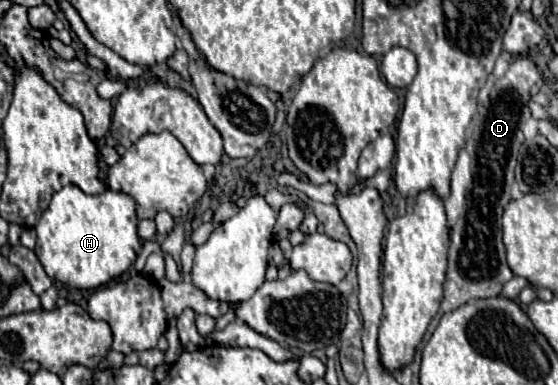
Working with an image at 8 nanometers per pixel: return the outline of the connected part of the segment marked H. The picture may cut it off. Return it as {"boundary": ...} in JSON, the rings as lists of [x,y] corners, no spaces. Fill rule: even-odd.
{"boundary":[[[75,185],[57,191],[35,225],[39,257],[45,273],[51,279],[77,289],[95,289],[125,273],[137,259],[141,239],[137,235],[135,199],[117,191],[87,195]]]}

